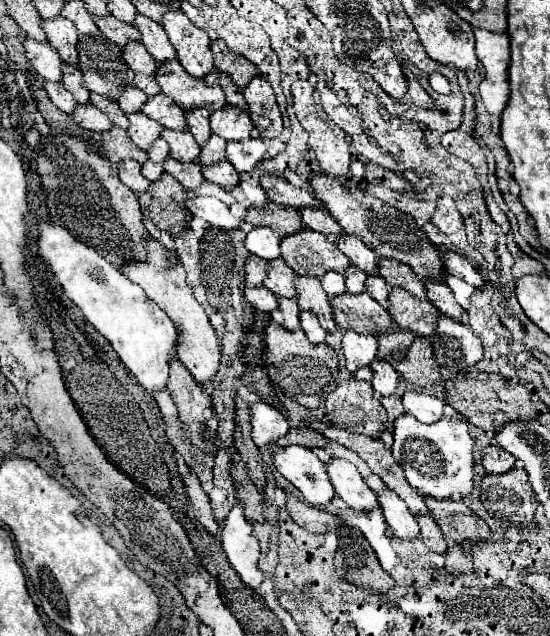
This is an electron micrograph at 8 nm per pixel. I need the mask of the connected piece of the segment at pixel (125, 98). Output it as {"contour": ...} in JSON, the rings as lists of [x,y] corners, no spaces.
{"contour":[[[125,87],[117,97],[117,103],[125,113],[139,113],[145,101],[147,101],[147,95],[137,87]]]}

